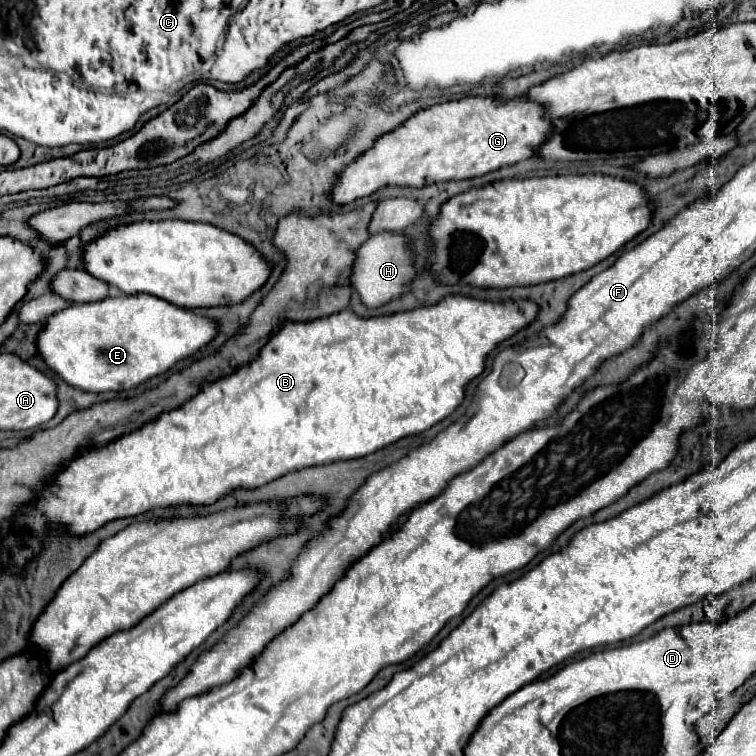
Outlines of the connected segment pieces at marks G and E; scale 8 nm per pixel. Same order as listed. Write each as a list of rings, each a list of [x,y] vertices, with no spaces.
[[[464,98],[416,112],[400,128],[384,134],[374,146],[350,162],[334,180],[330,200],[338,206],[370,196],[386,186],[422,188],[436,182],[466,180],[502,166],[532,158],[550,132],[544,110],[536,102]]]
[[[152,294],[116,296],[90,304],[72,304],[48,318],[38,332],[36,348],[42,360],[68,384],[84,392],[122,392],[130,390],[144,380],[158,376],[172,368],[178,360],[192,356],[206,346],[216,334],[216,324],[208,318],[196,316],[186,308],[174,306]]]

